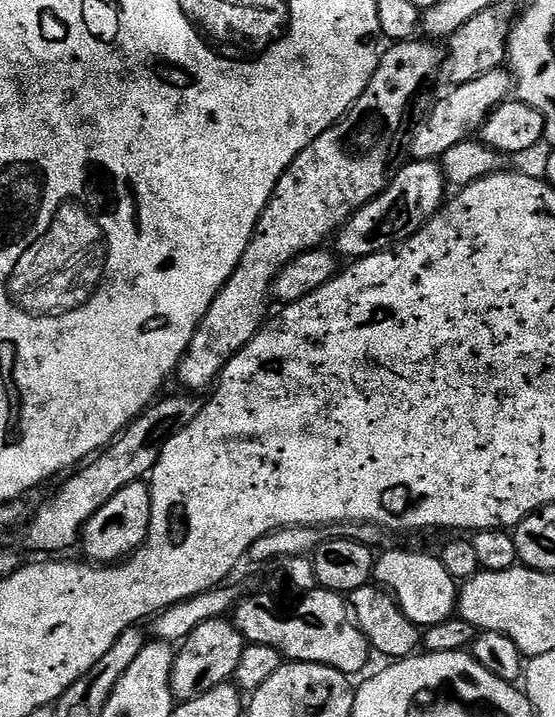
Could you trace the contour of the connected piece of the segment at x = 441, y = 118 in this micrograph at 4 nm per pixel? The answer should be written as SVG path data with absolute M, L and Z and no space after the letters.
M501 66L482 74L482 78L474 78L474 82L457 84L448 91L452 92L446 93L441 100L439 97L424 119L416 125L410 149L412 160L439 161L446 150L450 150L450 146L458 146L463 140L475 137L488 115L513 95L514 77L507 67Z

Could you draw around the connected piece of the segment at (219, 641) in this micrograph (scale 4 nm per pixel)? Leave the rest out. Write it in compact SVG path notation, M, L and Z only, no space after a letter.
M231 619L207 620L202 622L179 645L176 661L172 667L172 694L177 701L193 700L214 686L229 683L238 670L246 647L244 635Z

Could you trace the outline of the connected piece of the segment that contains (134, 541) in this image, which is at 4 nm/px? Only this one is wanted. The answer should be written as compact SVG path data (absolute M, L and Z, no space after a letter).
M144 480L130 482L130 486L122 486L90 522L86 522L82 533L82 549L89 561L100 566L111 566L128 559L133 552L144 545L150 530L152 517L152 489Z

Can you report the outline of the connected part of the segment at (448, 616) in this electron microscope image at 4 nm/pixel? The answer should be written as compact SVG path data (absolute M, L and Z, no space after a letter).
M392 548L376 556L374 580L379 587L392 593L402 614L422 630L453 619L458 612L458 581L442 566L439 555L428 552L406 552Z

